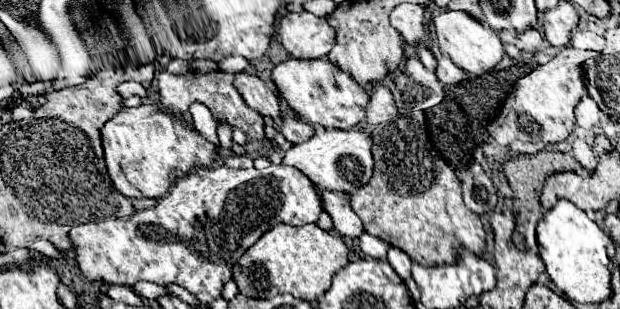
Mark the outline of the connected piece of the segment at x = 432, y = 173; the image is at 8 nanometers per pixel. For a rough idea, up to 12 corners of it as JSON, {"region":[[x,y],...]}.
{"region":[[422,112],[370,128],[364,230],[422,266],[486,232]]}

